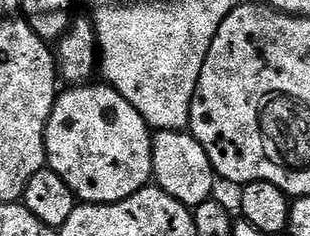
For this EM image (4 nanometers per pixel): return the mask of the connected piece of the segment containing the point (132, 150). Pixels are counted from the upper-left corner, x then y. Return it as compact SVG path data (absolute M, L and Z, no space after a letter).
M86 83L76 87L69 87L58 96L57 102L53 105L53 110L49 116L49 122L45 128L45 155L47 158L48 168L55 171L55 175L59 175L59 179L63 179L63 183L67 183L67 187L71 187L73 194L77 196L78 202L88 203L91 205L110 205L111 203L119 203L123 199L127 199L131 195L135 195L140 189L146 188L153 181L153 138L149 124L143 119L143 115L139 115L139 111L135 111L135 107L131 107L131 103L127 103L127 99L123 99L123 95L119 95L119 91L115 91L113 86L108 83Z

